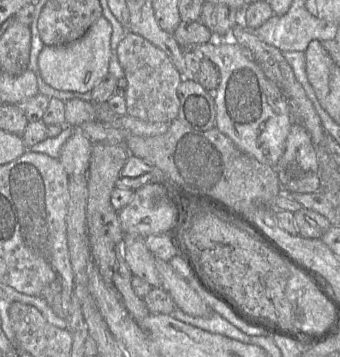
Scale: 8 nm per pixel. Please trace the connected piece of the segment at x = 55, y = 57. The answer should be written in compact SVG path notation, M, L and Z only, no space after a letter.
M101 16L79 40L65 45L45 45L38 57L42 79L57 90L90 92L103 77L109 74L111 35L111 23Z

